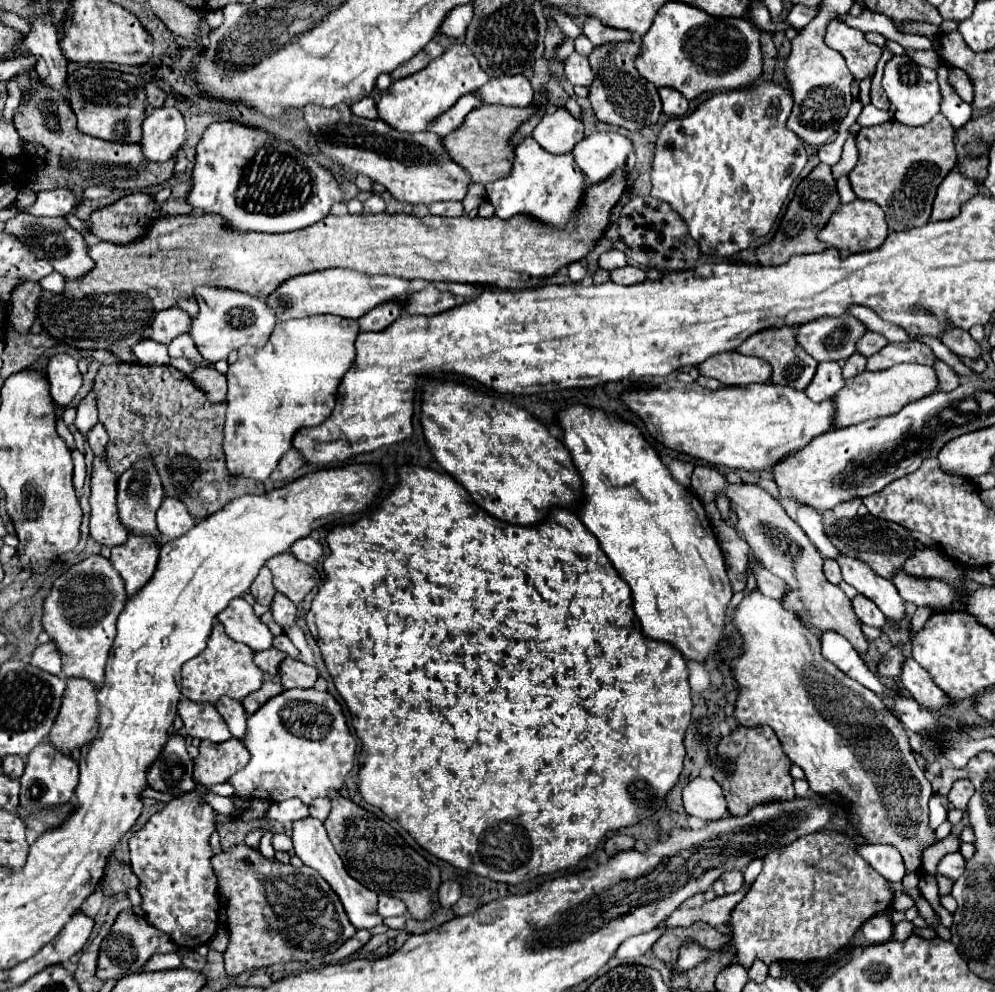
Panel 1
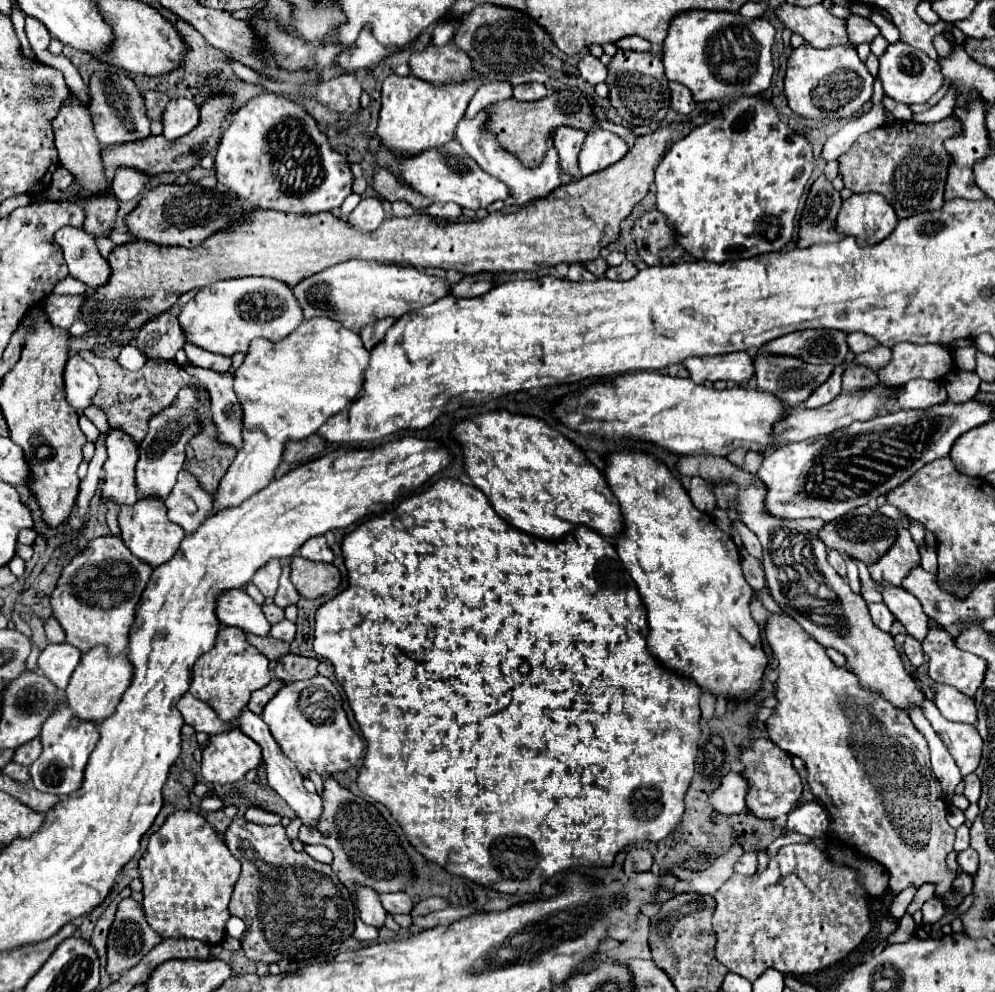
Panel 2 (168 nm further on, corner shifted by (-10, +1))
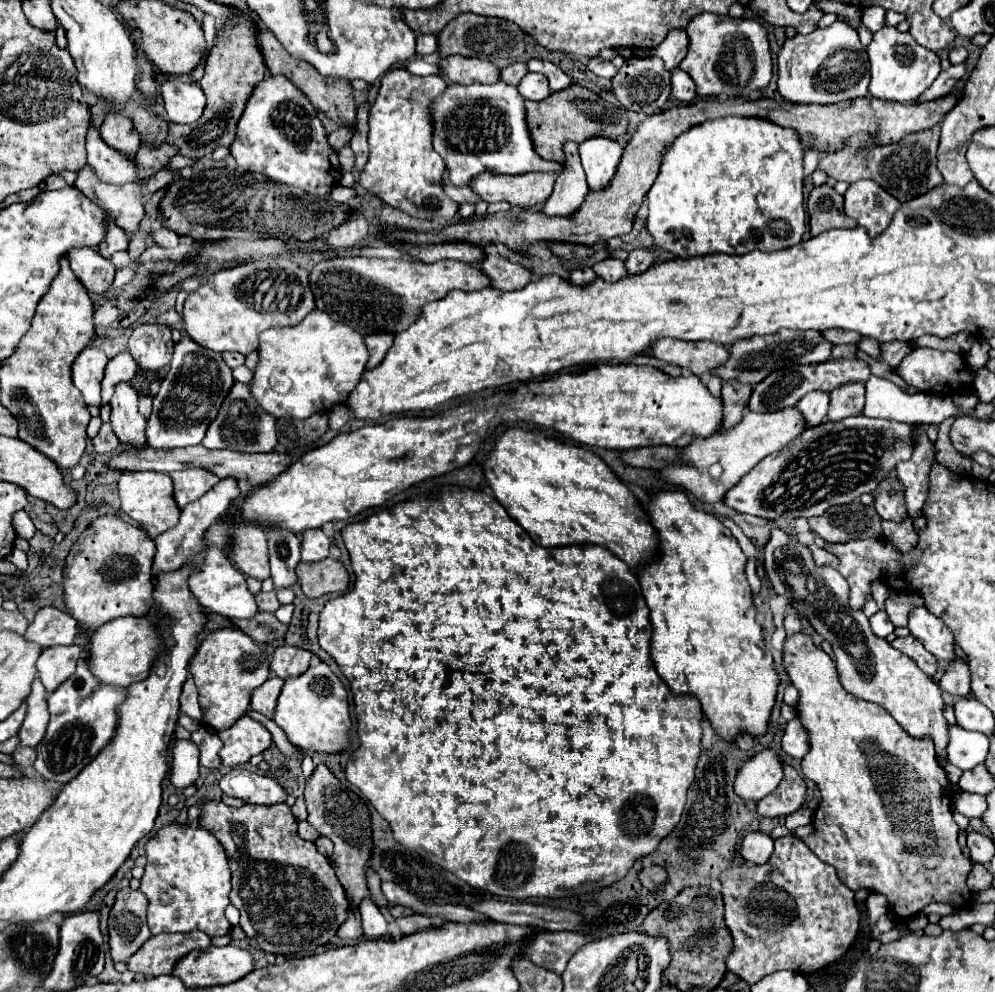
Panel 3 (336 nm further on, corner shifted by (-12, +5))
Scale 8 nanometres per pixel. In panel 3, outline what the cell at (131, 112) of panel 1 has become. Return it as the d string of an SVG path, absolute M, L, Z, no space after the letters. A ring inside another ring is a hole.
M120 112L106 114L100 136L106 144L126 154L136 154L140 148L140 132L134 128L134 122Z

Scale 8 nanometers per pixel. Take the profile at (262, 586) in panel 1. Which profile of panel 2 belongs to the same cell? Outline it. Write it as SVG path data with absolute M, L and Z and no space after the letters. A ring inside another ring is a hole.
M270 560L270 564L266 564L262 570L258 570L258 572L254 574L252 584L258 586L258 590L260 590L264 596L272 598L272 596L276 594L276 590L278 590L280 572L282 572L280 560Z

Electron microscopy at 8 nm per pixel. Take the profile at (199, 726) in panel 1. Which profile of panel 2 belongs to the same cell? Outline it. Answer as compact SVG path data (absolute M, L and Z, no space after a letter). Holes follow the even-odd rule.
M186 692L176 708L180 710L180 714L184 716L184 722L190 724L196 732L206 732L206 734L220 734L220 732L228 732L230 726L222 720L218 720L218 716L214 714L214 710L206 704L196 700L190 692Z

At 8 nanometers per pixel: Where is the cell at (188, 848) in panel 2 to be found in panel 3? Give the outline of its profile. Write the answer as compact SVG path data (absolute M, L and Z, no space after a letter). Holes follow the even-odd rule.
M168 824L146 842L146 858L148 864L140 880L140 892L150 900L148 926L152 934L200 930L208 936L224 936L230 932L232 926L224 916L232 890L230 864L222 844L212 832L204 826Z

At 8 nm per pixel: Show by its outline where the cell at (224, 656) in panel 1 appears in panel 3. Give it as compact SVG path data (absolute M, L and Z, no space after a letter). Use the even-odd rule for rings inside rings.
M218 628L212 630L198 646L198 656L190 662L190 674L200 692L200 706L204 710L204 724L216 730L230 728L250 706L250 694L262 686L270 676L268 654L242 630Z

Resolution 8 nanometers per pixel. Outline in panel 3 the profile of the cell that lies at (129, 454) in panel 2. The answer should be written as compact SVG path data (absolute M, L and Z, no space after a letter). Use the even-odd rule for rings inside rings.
M118 384L110 400L112 416L110 424L118 440L124 444L124 450L144 448L146 446L146 420L138 414L138 394L132 384Z

